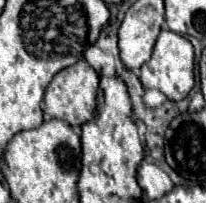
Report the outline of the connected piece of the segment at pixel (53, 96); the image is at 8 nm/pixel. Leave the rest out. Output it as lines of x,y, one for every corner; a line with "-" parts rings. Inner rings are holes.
82,58
74,66
60,70
46,88
44,114
82,126
94,114
98,90
96,70

